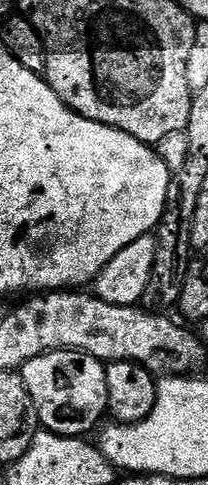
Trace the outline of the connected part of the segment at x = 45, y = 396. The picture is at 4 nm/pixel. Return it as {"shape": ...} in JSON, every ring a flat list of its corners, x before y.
{"shape":[[59,349,53,353,44,353,38,359,34,359,30,363,26,363,22,370,22,376,24,378,24,385,28,389,28,396,31,404,34,406,34,413,40,416,40,421,45,430,49,433,61,433,64,437,79,437,81,435,88,435,88,432,95,427,100,421,100,416,105,416,108,407,108,371,105,362,100,361,96,357,91,357,89,353,82,353,74,349]]}

